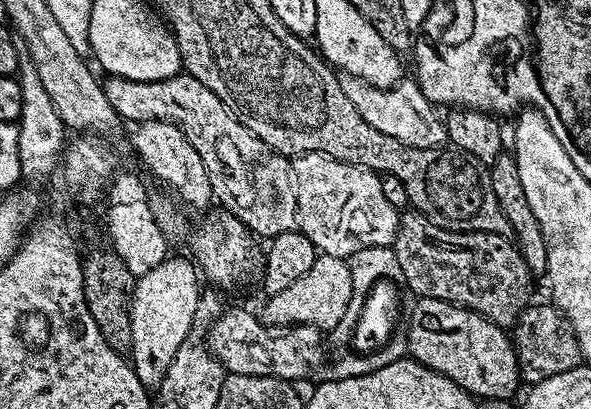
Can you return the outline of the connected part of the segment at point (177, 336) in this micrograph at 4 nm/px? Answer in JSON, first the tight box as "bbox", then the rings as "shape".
{"bbox":[131,257,201,390],"shape":[[[170,257],[149,274],[138,279],[132,302],[131,362],[136,370],[136,381],[150,390],[159,390],[171,368],[179,347],[187,340],[194,325],[201,301],[201,278],[196,265]]]}

